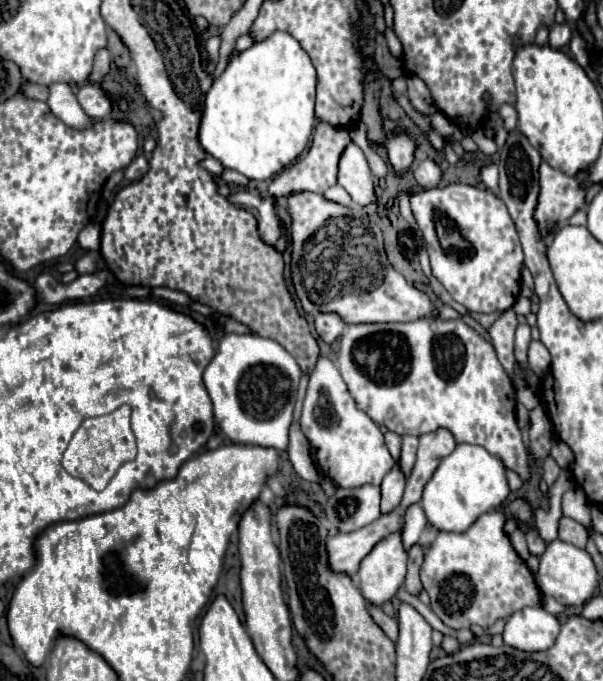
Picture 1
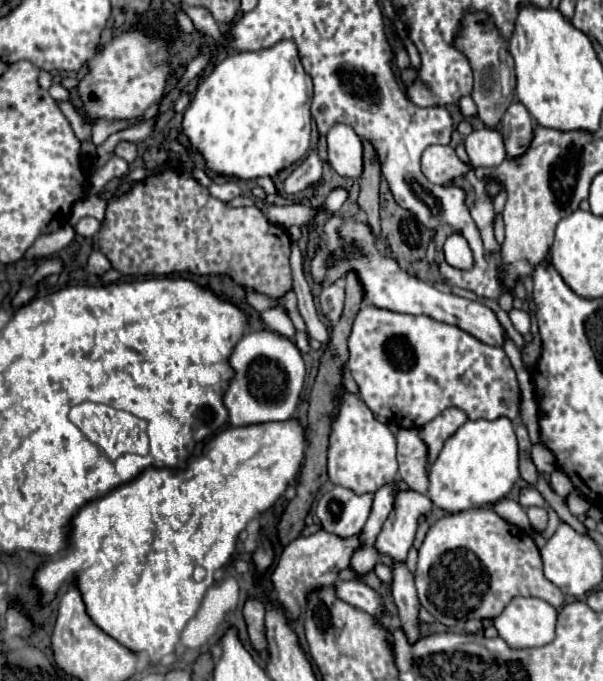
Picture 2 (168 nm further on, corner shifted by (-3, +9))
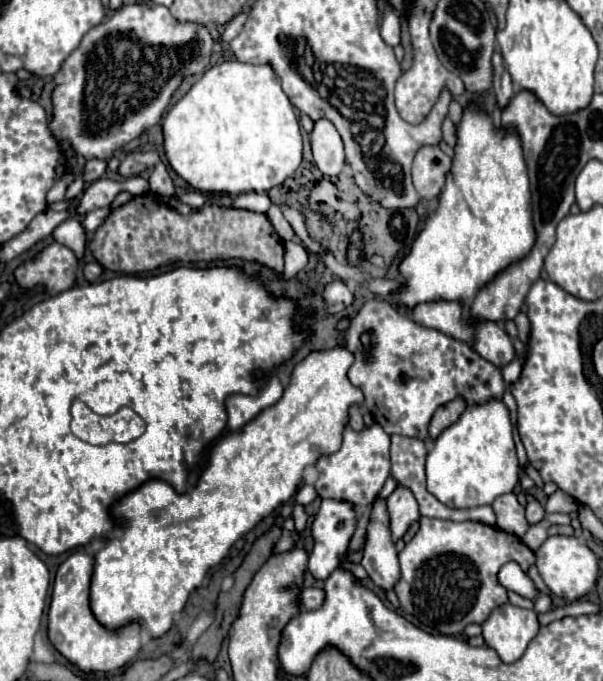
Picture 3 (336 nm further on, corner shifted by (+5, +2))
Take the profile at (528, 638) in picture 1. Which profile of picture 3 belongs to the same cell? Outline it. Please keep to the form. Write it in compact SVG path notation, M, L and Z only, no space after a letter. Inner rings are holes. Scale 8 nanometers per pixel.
M503 604L495 608L481 626L485 644L493 648L507 664L519 660L527 644L539 632L537 614L513 604Z

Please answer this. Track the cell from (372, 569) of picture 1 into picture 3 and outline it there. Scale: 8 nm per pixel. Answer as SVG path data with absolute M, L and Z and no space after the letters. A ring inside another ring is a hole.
M397 486L393 494L387 498L387 508L391 516L393 540L397 542L405 534L409 524L419 520L419 506L411 490L407 490L407 486Z

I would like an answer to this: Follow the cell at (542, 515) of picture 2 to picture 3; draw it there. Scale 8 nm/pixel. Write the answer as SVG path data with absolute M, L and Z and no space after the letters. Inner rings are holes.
M537 500L529 502L525 510L527 510L527 522L529 522L529 524L537 524L537 522L541 522L543 516L545 516L545 510L543 510L543 506L541 506Z

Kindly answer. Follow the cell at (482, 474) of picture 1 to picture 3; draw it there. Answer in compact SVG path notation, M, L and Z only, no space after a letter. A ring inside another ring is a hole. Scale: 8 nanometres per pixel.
M491 398L491 402L467 406L459 420L435 438L435 446L427 454L425 472L427 490L449 508L493 504L497 496L513 492L519 482L519 462L505 402Z

